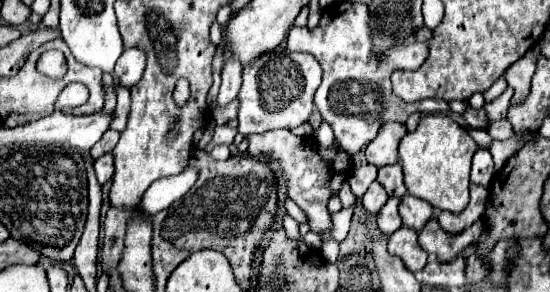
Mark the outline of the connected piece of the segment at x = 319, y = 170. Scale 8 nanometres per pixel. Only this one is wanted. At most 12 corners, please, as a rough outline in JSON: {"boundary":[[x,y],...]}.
{"boundary":[[290,130],[248,136],[278,162],[288,196],[314,232],[330,230],[328,198],[348,178],[348,152]]}

